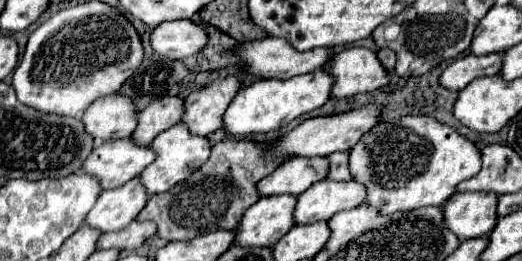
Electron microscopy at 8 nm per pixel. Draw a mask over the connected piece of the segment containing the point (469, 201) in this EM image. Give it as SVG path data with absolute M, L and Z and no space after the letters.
M454 193L442 207L444 227L460 241L486 237L496 225L496 193Z

